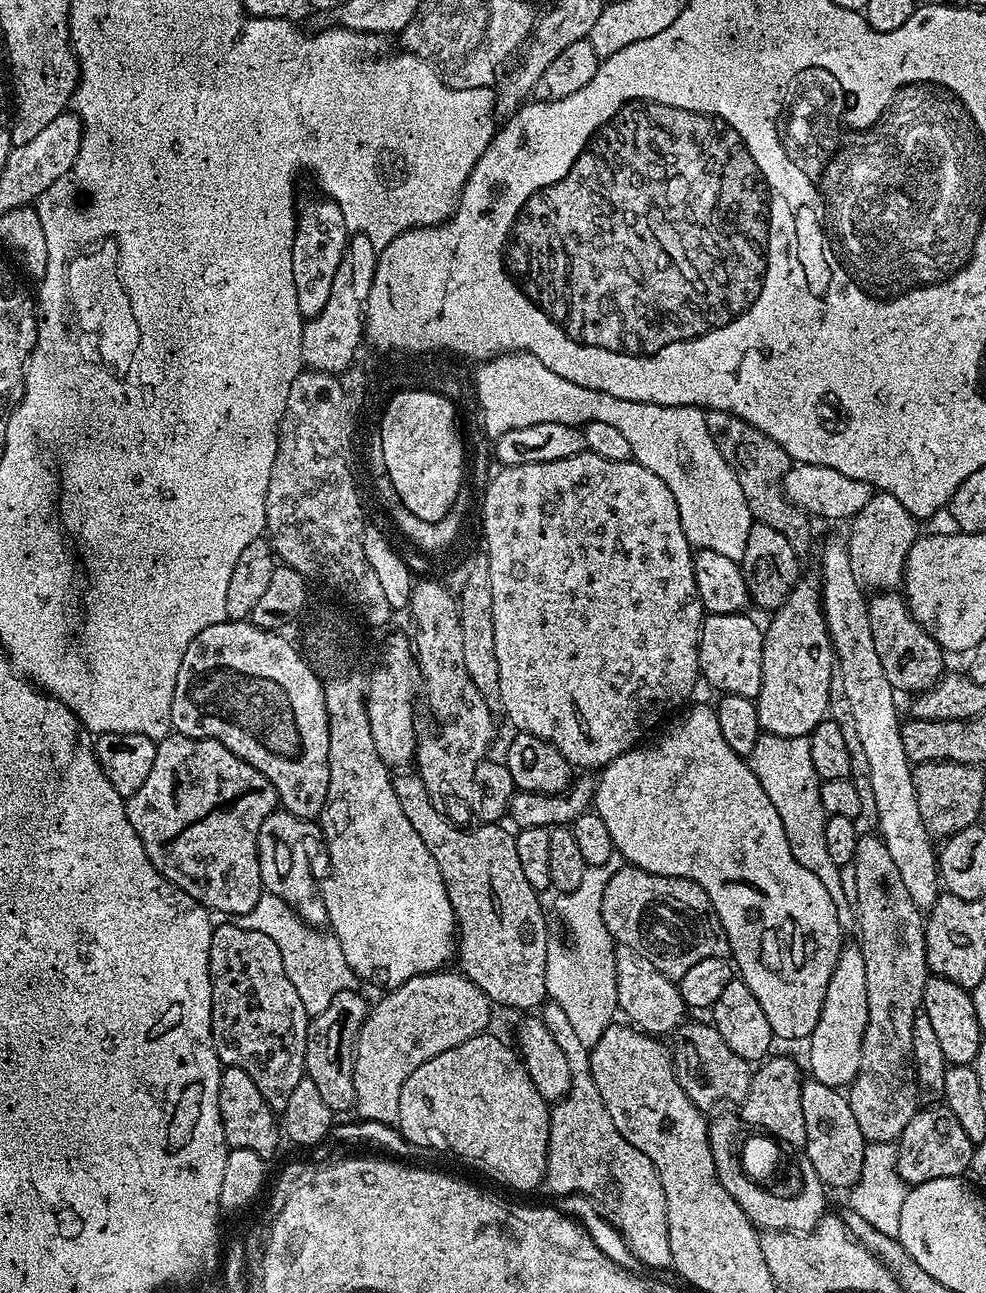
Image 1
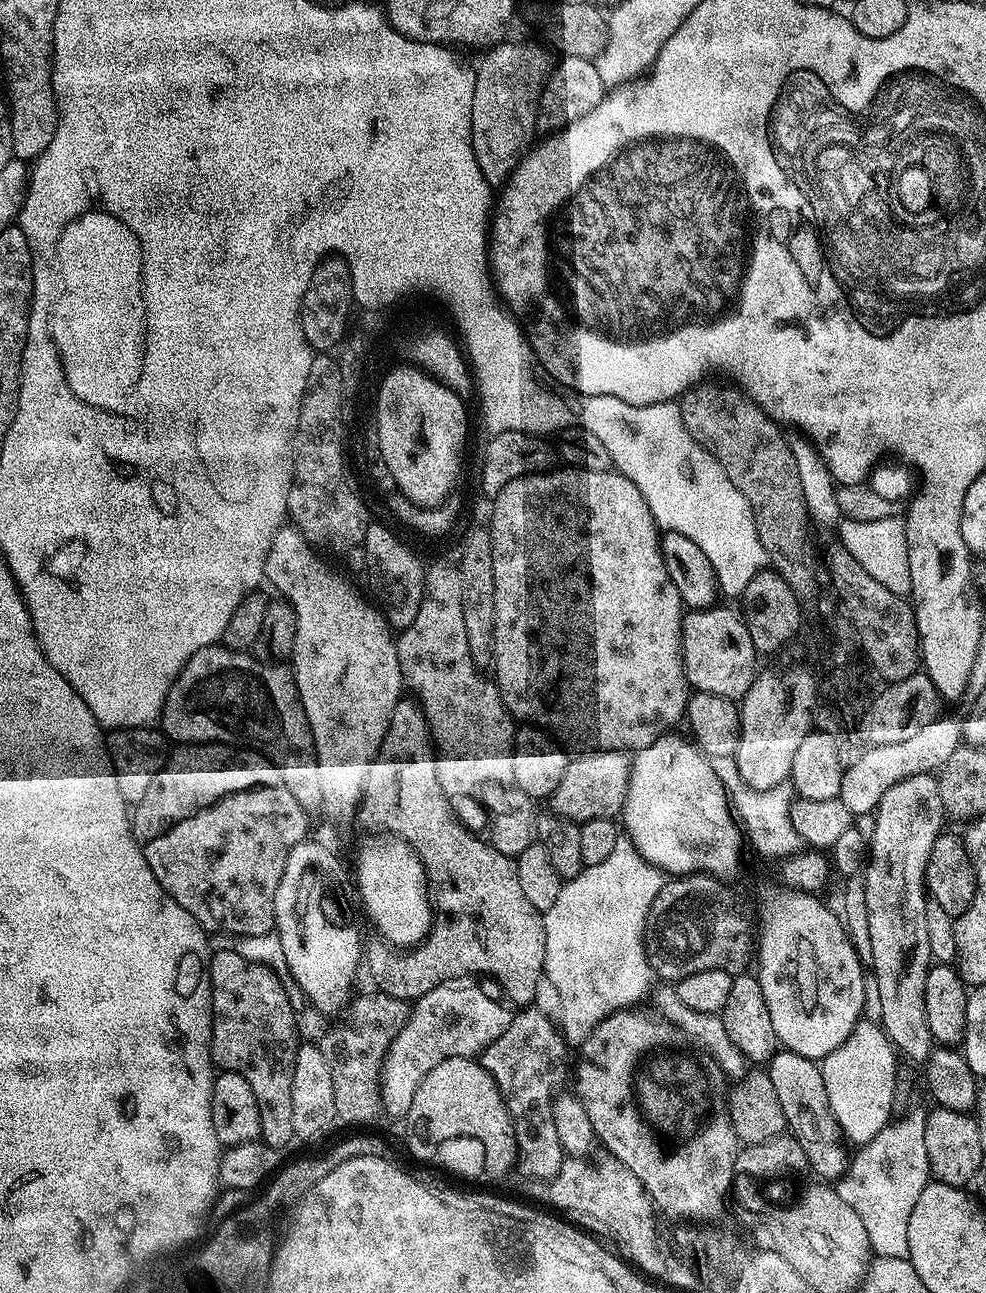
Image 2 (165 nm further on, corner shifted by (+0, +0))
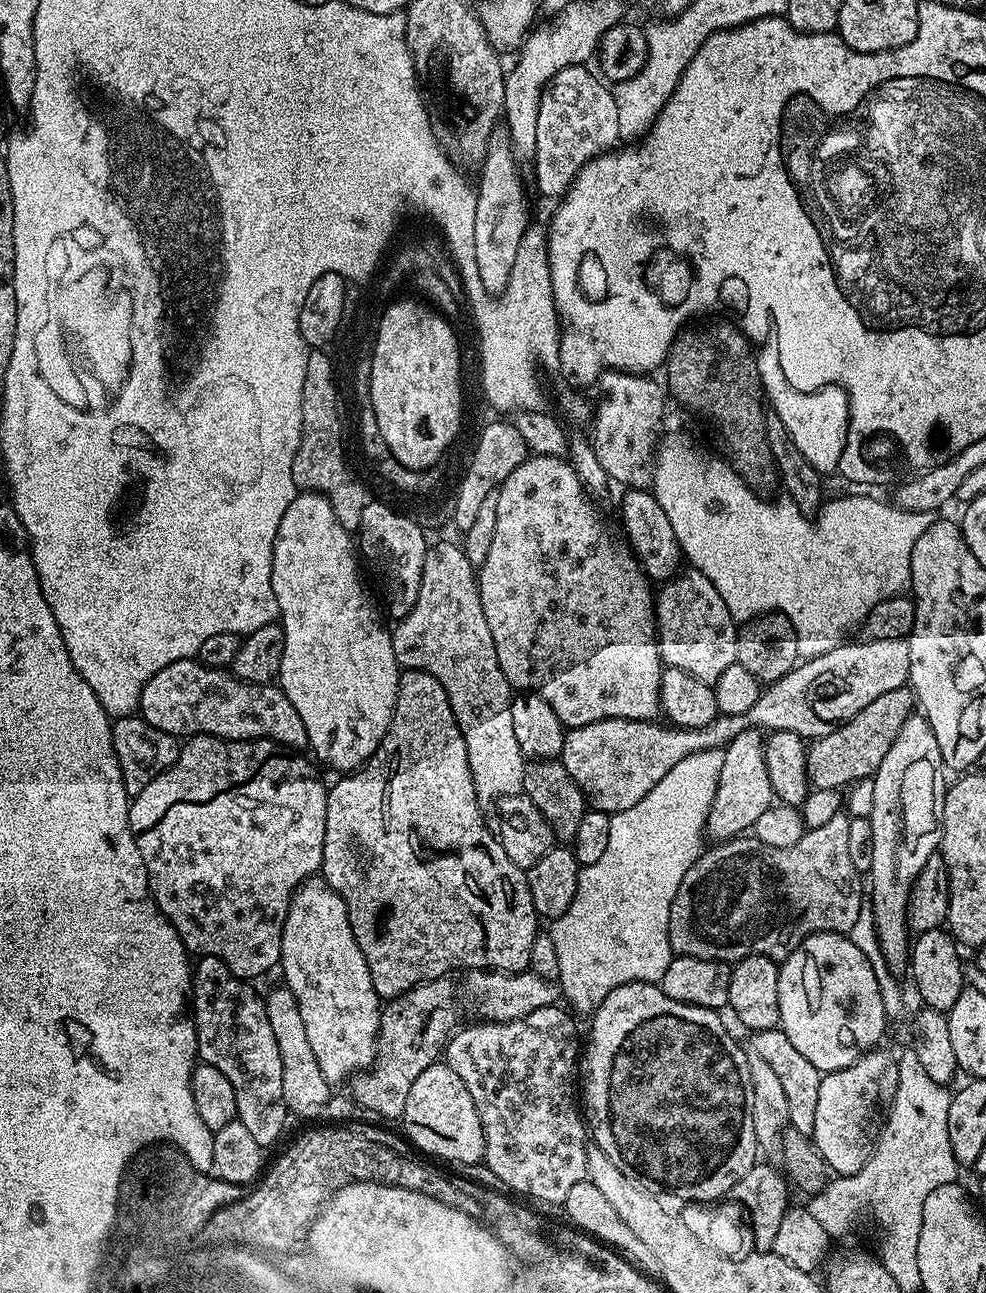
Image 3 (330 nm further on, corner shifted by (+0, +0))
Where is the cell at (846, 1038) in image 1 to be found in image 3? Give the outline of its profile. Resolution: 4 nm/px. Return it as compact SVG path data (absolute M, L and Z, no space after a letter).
M870 1051L850 1066L837 1072L825 1072L820 1077L818 1106L810 1139L820 1151L825 1165L836 1176L853 1176L866 1166L880 1135L882 1109L891 1105L898 1090L897 1057L880 1051Z

